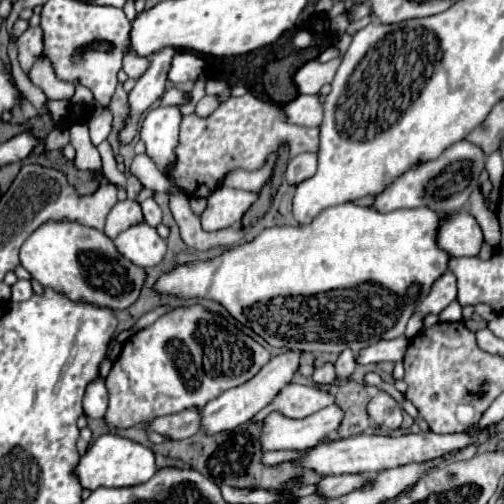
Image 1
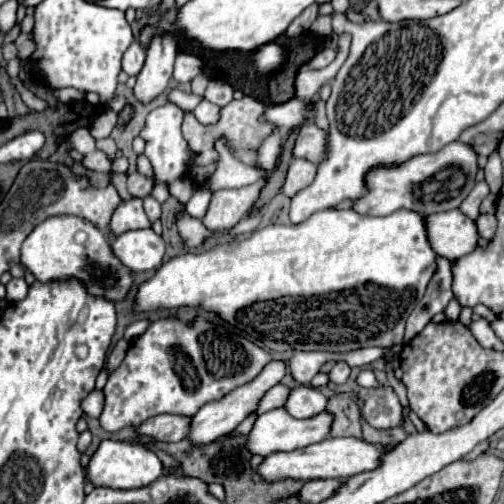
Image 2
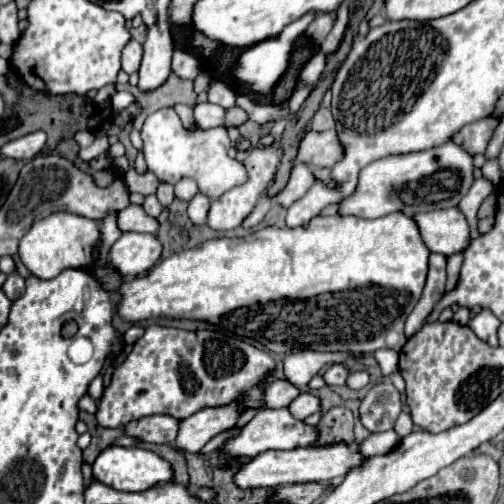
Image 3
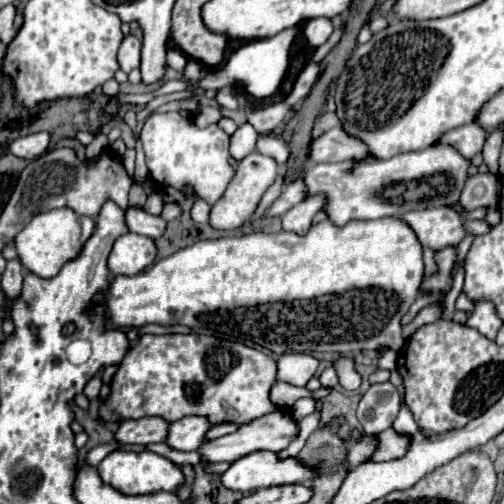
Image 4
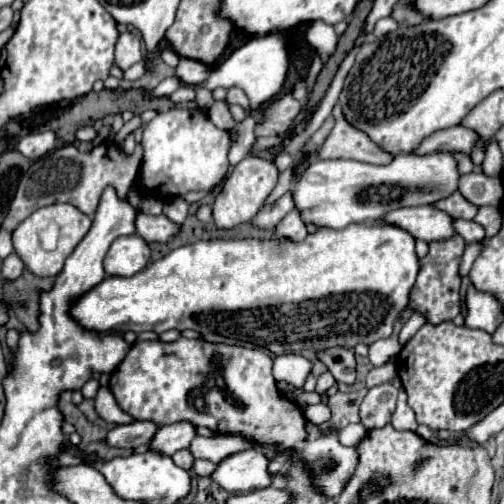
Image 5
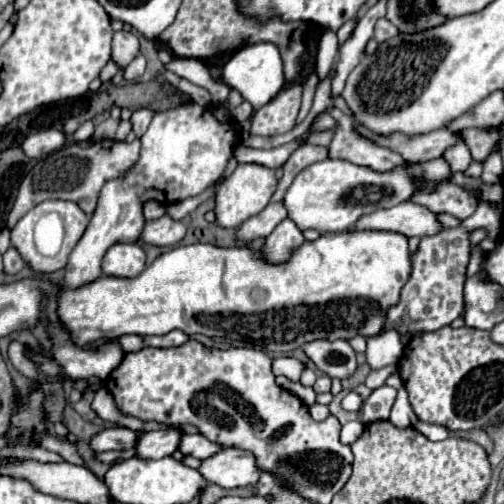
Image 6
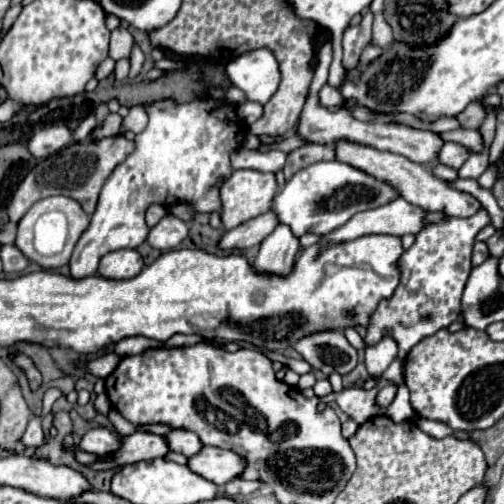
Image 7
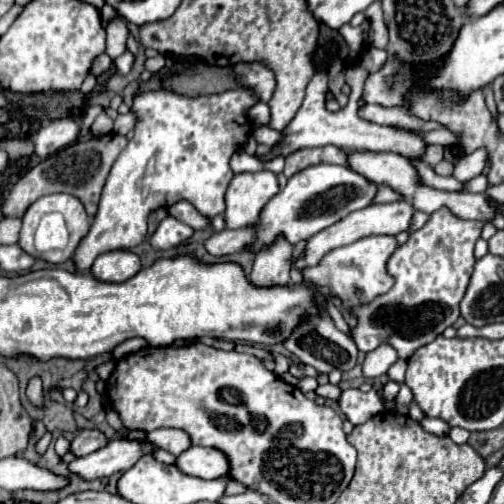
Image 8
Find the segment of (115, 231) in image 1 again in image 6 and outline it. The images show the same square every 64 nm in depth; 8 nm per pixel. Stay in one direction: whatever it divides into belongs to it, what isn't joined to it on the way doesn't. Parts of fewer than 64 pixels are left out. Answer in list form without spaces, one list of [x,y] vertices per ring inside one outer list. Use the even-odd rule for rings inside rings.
[[[162,216],[156,220],[146,220],[142,230],[142,240],[154,246],[174,246],[186,234],[186,224],[176,222],[170,216]]]

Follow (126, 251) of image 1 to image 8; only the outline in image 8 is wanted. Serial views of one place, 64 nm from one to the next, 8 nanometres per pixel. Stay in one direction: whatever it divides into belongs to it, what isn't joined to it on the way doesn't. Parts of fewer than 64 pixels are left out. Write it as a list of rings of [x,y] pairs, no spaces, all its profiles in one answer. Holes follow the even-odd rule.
[[[114,250],[98,256],[90,272],[102,282],[124,282],[132,278],[140,268],[140,258],[134,252]]]

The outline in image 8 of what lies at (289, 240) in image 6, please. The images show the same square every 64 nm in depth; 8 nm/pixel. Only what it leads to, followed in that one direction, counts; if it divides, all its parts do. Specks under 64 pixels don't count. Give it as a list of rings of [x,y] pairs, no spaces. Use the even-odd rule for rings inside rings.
[[[276,236],[268,248],[262,248],[256,254],[254,268],[250,272],[250,280],[256,286],[286,286],[290,284],[290,268],[292,268],[292,252],[294,246],[284,240],[284,236]]]

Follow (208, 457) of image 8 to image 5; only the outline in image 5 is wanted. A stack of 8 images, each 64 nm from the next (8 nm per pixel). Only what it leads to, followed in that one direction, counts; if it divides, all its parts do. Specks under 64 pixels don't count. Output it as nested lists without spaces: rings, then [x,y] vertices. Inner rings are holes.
[[[244,450],[224,458],[212,480],[228,492],[250,492],[266,488],[274,482],[276,474],[268,470],[270,460],[260,450]]]

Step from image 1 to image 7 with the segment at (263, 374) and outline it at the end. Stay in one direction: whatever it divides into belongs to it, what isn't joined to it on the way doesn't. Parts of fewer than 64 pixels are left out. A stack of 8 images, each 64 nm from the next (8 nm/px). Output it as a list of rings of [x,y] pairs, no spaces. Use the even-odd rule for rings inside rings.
[[[134,432],[126,438],[122,438],[122,448],[118,452],[114,452],[114,460],[96,462],[90,466],[98,468],[98,470],[106,470],[106,468],[114,468],[118,464],[124,466],[124,464],[132,464],[132,462],[140,462],[140,460],[162,458],[168,452],[170,452],[170,448],[168,448],[168,440],[164,440],[164,436],[150,434],[150,432]]]

